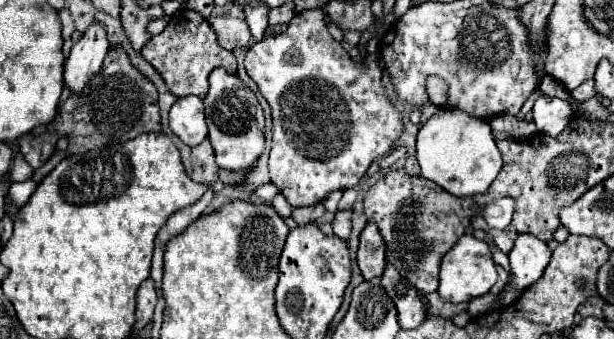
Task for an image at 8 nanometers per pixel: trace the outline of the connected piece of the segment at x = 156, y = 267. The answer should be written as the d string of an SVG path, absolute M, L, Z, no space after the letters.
M205 193L203 199L199 199L195 205L191 205L189 209L181 209L179 213L175 213L173 217L169 217L167 225L157 233L155 239L154 253L151 263L151 277L155 279L157 285L157 293L161 297L161 275L163 275L163 255L165 255L165 247L167 243L177 237L179 233L183 233L185 227L189 227L195 219L199 219L199 215L205 211L205 207L211 203L213 195Z

